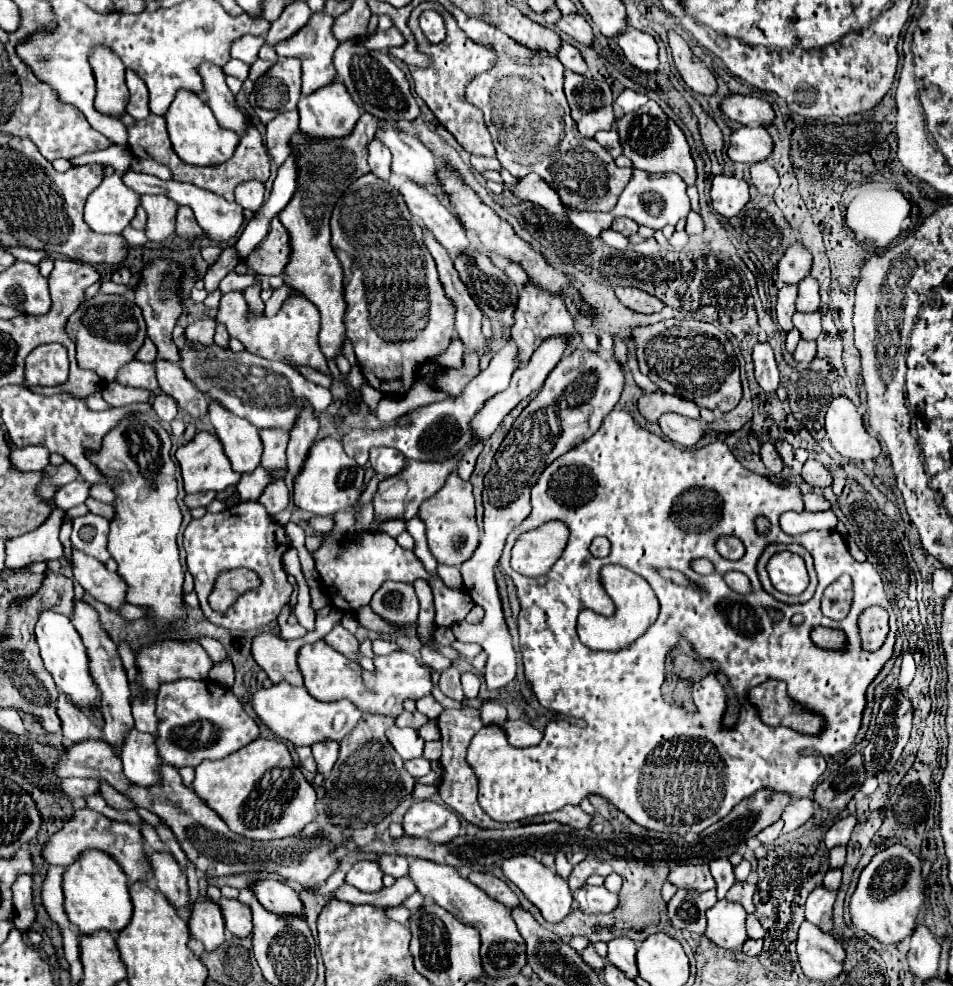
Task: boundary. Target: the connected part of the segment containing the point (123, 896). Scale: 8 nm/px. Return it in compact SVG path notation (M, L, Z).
M84 850L80 858L66 866L64 872L64 910L70 922L80 930L80 934L92 934L100 928L110 932L120 932L132 916L130 894L126 886L126 876L112 856L100 850Z

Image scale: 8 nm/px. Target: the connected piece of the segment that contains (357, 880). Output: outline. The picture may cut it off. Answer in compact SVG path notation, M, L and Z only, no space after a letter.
M360 860L346 874L346 882L356 886L362 892L378 892L382 888L382 872L376 868L376 862Z

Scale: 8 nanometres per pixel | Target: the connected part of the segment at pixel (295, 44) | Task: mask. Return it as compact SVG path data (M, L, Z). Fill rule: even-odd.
M314 12L306 28L302 26L300 32L296 32L296 36L290 36L288 40L282 40L274 46L278 56L296 56L302 60L302 94L312 94L314 90L322 88L324 84L336 78L332 56L334 56L334 50L338 48L338 40L332 36L332 22L334 22L332 16L324 12Z

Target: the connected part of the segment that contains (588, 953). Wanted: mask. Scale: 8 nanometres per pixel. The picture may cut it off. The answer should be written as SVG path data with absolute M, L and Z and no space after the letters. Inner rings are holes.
M588 944L586 948L584 948L584 952L582 952L582 958L584 958L584 962L588 962L588 964L592 964L594 968L598 968L598 970L602 970L602 966L604 966L604 958L600 958L596 952L594 952L594 946L592 944Z

